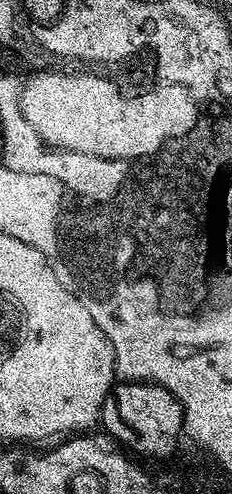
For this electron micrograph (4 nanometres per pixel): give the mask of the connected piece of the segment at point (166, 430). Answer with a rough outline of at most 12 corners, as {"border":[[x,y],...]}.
{"border":[[114,384],[101,405],[110,438],[165,453],[185,419],[165,385]]}

